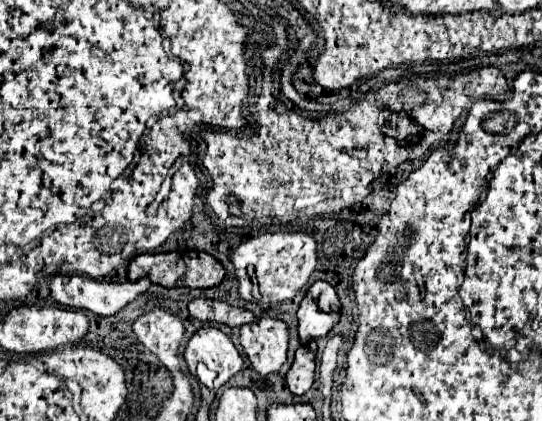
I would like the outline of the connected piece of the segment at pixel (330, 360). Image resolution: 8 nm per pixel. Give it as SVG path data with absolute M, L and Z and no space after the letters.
M333 336L333 338L329 338L329 342L327 342L325 350L323 350L323 356L321 356L321 382L323 382L321 390L323 392L331 390L327 380L329 380L329 374L333 378L333 372L337 368L337 352L339 352L341 344L343 344L343 338L341 336Z

